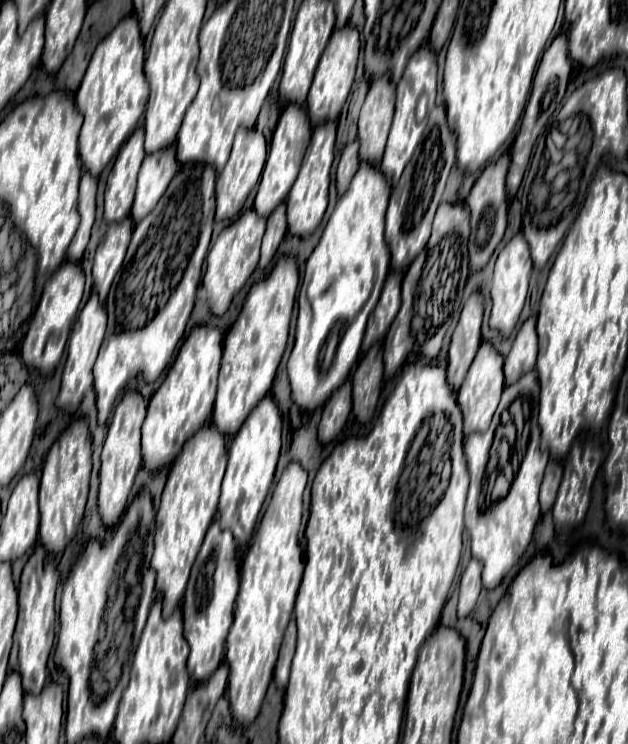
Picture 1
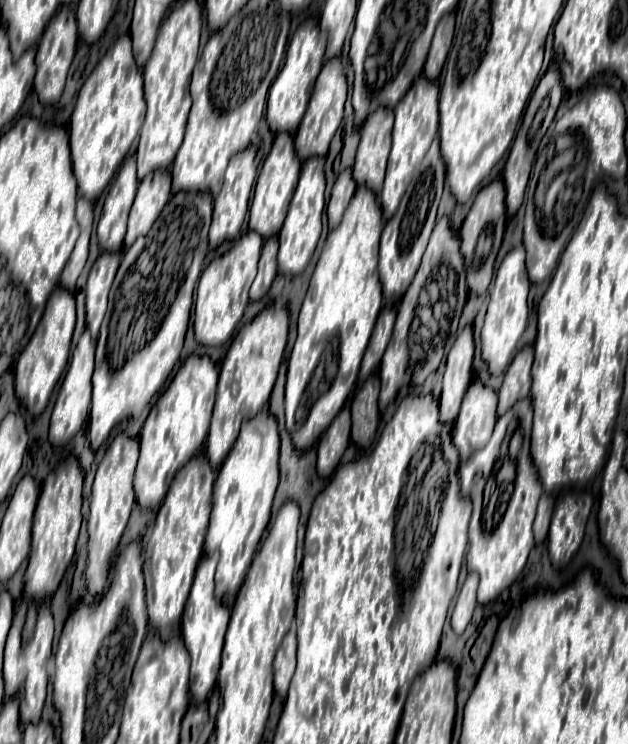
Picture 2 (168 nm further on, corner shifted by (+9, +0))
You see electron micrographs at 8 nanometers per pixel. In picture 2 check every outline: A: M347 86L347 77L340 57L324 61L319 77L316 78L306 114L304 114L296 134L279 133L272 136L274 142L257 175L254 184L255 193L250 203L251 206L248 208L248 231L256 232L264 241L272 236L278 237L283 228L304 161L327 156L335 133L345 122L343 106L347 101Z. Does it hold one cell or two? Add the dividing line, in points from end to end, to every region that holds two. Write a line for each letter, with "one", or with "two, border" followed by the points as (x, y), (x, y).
A: two, border (294, 135), (294, 151), (303, 161)

